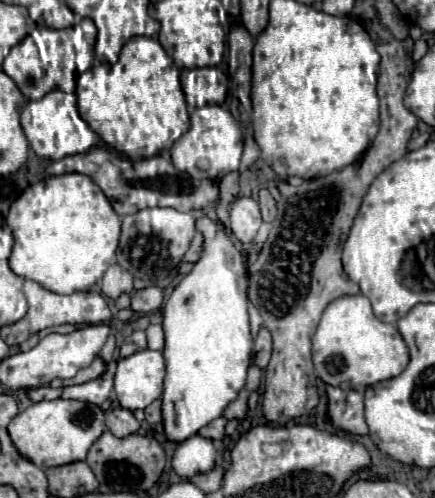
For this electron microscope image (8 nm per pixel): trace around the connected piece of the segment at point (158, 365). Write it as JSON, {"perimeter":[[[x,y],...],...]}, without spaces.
{"perimeter":[[[142,349],[130,357],[118,359],[118,369],[114,375],[114,391],[120,405],[130,411],[146,409],[152,401],[160,399],[164,389],[164,375],[166,375],[166,367],[164,367],[164,357],[160,351]]]}

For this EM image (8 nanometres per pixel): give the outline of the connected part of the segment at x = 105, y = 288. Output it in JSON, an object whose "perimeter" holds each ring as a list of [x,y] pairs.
{"perimeter":[[[110,265],[102,277],[100,289],[102,289],[102,295],[110,299],[118,299],[122,293],[130,293],[134,289],[132,275],[126,269],[120,269],[120,265]]]}

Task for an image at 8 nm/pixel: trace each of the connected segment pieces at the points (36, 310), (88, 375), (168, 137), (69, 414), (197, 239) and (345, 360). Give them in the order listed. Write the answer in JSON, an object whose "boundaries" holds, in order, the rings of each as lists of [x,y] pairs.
{"boundaries":[[[[24,281],[24,295],[28,299],[26,317],[14,325],[2,327],[2,339],[6,341],[8,347],[18,347],[22,341],[28,339],[28,335],[38,333],[38,331],[48,329],[48,327],[56,327],[56,325],[64,325],[64,323],[96,325],[96,323],[102,323],[102,321],[112,317],[104,297],[98,291],[80,291],[80,293],[72,293],[72,295],[58,295],[58,293],[52,293],[44,287],[40,287],[36,281]]],[[[98,355],[88,367],[80,369],[80,373],[76,373],[76,377],[72,377],[72,379],[64,379],[64,381],[62,381],[62,387],[78,385],[78,383],[86,383],[86,381],[92,381],[92,379],[104,375],[104,373],[106,373],[106,361]]],[[[132,37],[124,45],[118,63],[96,65],[82,73],[76,97],[80,117],[104,143],[132,161],[169,149],[190,123],[180,87],[180,69],[154,37]]],[[[68,399],[32,403],[8,425],[8,433],[18,453],[22,457],[28,457],[34,465],[42,467],[58,467],[74,461],[84,461],[88,449],[104,433],[104,429],[104,413],[98,405]]],[[[196,233],[194,239],[192,239],[192,243],[190,243],[190,249],[188,249],[188,253],[184,255],[182,261],[186,261],[186,263],[194,263],[194,261],[200,257],[200,251],[202,251],[202,235]]],[[[358,293],[340,297],[324,309],[320,325],[312,337],[312,361],[324,383],[364,393],[366,387],[392,379],[404,371],[408,365],[408,347],[396,325],[376,319],[368,297]]]]}

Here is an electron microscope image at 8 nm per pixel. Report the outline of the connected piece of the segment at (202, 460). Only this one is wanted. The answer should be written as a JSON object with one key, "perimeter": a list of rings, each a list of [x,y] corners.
{"perimeter":[[[192,435],[176,447],[172,455],[172,469],[184,479],[192,479],[198,473],[210,471],[214,467],[214,457],[216,449],[212,441]]]}

